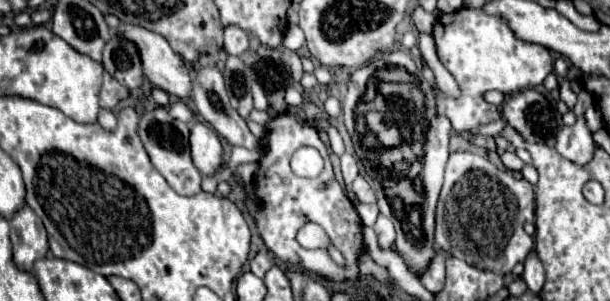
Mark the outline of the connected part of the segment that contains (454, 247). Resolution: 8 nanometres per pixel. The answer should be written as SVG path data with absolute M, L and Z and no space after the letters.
M453 153L449 157L435 213L439 249L473 267L507 275L535 247L533 237L523 231L527 219L535 219L535 193L529 181L515 179L509 171L497 169L487 157L475 153Z

